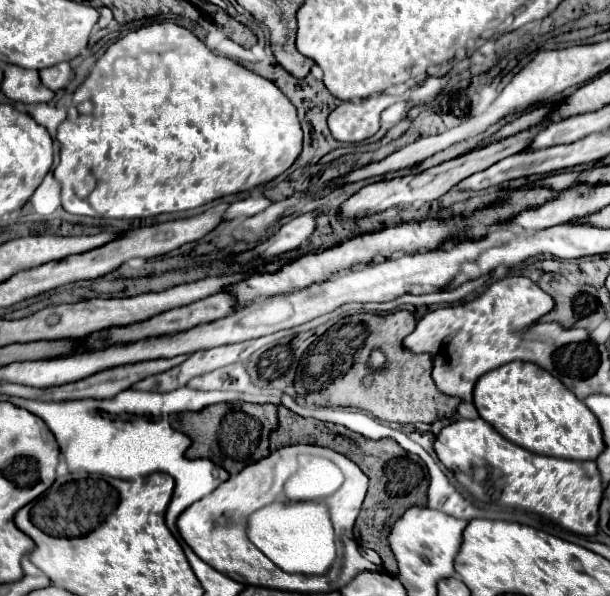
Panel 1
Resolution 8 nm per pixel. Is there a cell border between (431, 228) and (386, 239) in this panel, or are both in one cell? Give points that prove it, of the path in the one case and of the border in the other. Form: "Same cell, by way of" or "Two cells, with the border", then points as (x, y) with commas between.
Same cell, by way of (415, 239)

